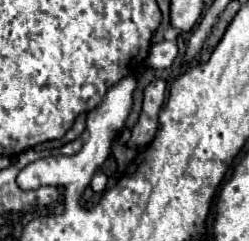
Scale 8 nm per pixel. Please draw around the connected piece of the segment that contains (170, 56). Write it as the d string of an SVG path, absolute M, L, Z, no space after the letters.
M161 41L161 43L151 45L145 63L153 69L167 69L175 61L175 57L177 57L177 43Z

